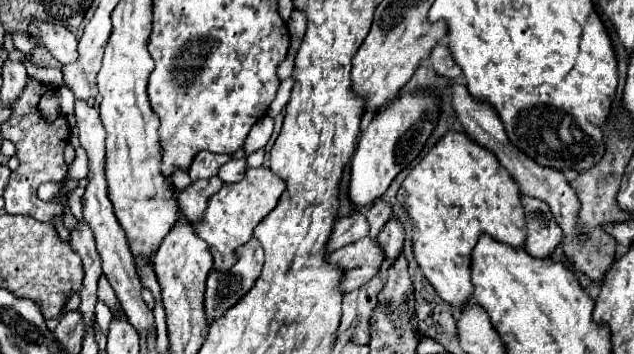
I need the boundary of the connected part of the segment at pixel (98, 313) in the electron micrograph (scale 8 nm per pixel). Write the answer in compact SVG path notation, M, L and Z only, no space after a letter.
M98 301L95 308L95 320L100 326L104 335L108 334L109 323L112 319L112 313L103 301Z

